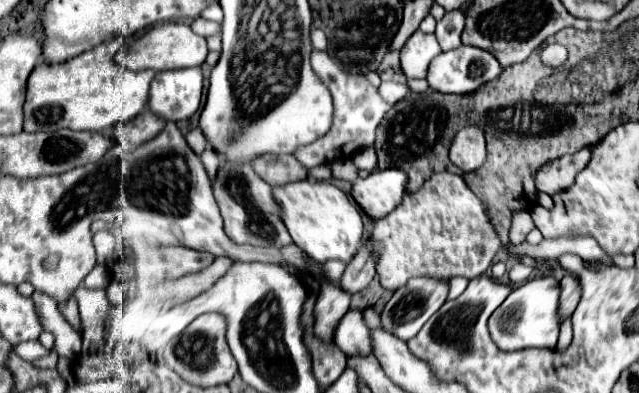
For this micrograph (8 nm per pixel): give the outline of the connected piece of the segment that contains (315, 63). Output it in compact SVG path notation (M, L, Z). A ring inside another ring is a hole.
M313 50L311 66L333 96L335 116L333 116L331 130L323 138L319 138L317 142L303 146L295 152L295 158L305 168L313 168L313 166L319 166L319 164L325 164L325 162L333 162L333 158L339 156L339 150L345 156L351 156L359 148L373 146L375 144L375 130L381 124L383 116L387 116L387 112L391 110L391 104L385 102L379 96L379 90L367 81L364 72L347 72L347 70L343 70L341 64L335 64L329 58L327 52L319 52L319 50Z

